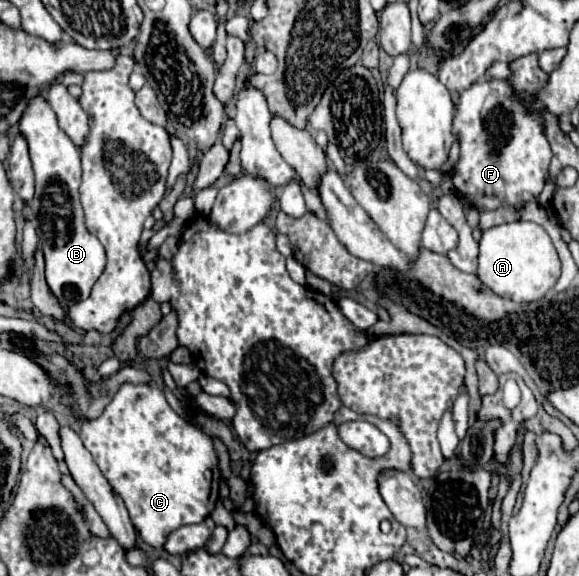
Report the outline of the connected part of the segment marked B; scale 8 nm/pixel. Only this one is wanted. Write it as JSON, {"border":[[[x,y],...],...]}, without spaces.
{"border":[[[43,94],[29,100],[19,120],[19,134],[23,134],[29,144],[29,156],[35,170],[35,196],[29,206],[37,212],[37,234],[41,236],[45,254],[47,284],[59,304],[67,310],[89,296],[105,268],[105,250],[101,242],[89,234],[83,222],[83,208],[77,192],[81,184],[79,148],[71,144],[71,138],[59,128],[57,116]]]}

